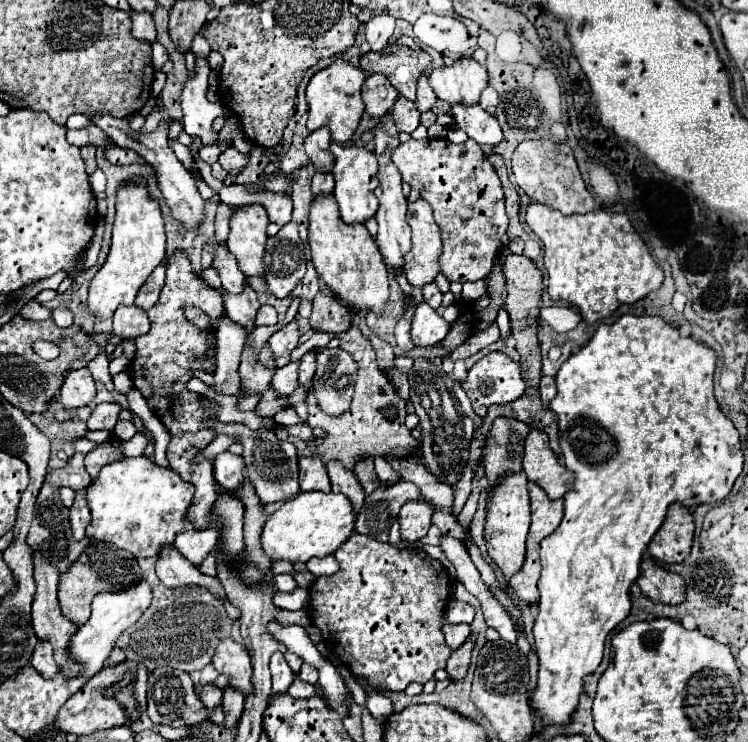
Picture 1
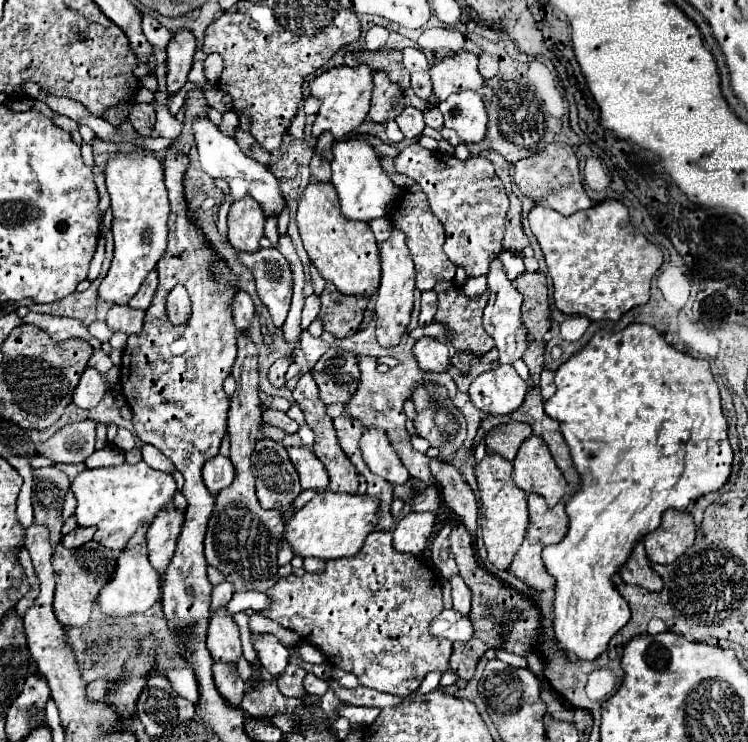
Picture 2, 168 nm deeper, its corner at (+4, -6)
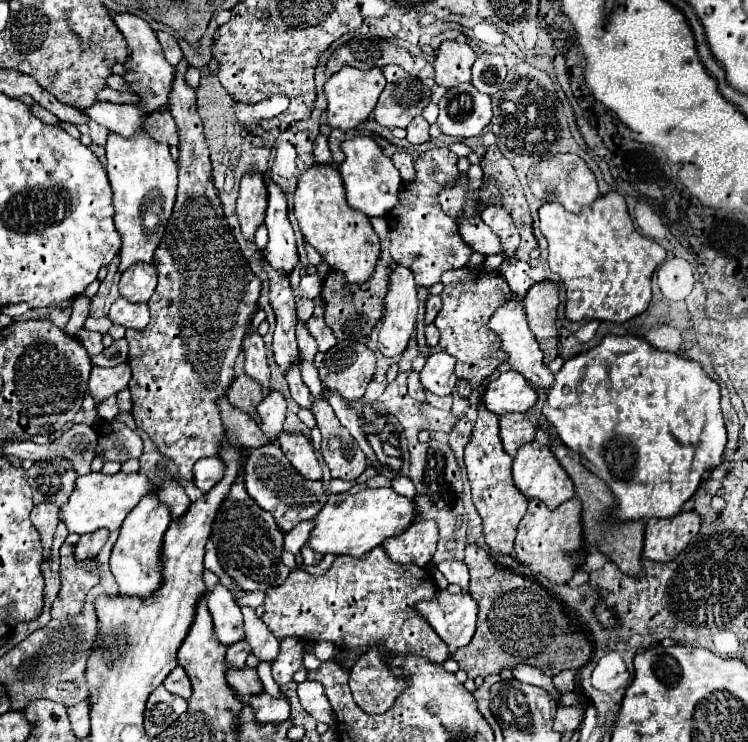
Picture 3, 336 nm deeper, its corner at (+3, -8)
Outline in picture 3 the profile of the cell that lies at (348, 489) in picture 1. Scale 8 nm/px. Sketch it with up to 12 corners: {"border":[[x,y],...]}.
{"border":[[326,398],[312,412],[332,478],[356,480],[366,454]]}

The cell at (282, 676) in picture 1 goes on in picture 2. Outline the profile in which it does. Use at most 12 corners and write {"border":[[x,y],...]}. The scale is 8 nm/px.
{"border":[[253,634],[263,668],[279,678],[289,664],[287,648],[271,634]]}

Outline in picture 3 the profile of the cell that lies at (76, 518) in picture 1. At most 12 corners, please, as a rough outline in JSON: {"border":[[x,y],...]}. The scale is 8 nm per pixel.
{"border":[[96,530],[80,536],[78,560],[92,560],[106,544],[110,532]]}

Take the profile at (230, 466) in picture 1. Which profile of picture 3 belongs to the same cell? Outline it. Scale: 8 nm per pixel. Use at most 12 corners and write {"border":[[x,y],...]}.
{"border":[[218,456],[196,462],[192,480],[208,492],[224,476]]}

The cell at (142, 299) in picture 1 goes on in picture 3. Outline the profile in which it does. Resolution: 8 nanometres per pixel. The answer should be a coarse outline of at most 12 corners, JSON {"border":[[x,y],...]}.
{"border":[[136,262],[120,278],[120,294],[148,302],[156,288],[156,268]]}

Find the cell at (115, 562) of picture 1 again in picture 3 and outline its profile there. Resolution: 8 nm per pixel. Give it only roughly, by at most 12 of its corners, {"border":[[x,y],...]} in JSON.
{"border":[[74,546],[60,548],[62,588],[52,618],[82,610],[98,584],[98,564],[74,560]]}

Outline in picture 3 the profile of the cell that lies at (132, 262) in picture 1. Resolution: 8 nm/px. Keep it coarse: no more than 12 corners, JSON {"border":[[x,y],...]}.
{"border":[[144,128],[110,132],[120,272],[152,262],[178,166]]}

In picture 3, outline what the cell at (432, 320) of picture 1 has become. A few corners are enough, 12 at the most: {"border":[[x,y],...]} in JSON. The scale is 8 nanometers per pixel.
{"border":[[434,352],[420,372],[422,384],[436,396],[456,388],[450,354]]}

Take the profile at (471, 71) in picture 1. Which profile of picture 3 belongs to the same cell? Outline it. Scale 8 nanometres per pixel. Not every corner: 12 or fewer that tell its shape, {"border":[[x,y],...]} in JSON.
{"border":[[446,40],[436,50],[436,84],[470,82],[476,52]]}

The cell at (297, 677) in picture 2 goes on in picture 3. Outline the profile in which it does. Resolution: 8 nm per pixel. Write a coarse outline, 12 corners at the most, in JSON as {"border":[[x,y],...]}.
{"border":[[288,636],[272,662],[278,686],[302,668],[302,640]]}

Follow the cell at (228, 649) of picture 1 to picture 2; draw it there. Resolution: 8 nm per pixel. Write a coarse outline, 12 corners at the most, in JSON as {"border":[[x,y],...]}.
{"border":[[221,608],[207,628],[215,662],[243,656],[239,628]]}

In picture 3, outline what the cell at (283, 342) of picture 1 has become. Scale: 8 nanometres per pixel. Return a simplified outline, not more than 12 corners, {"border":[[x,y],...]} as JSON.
{"border":[[272,392],[258,404],[260,430],[276,442],[286,418],[286,400]]}

